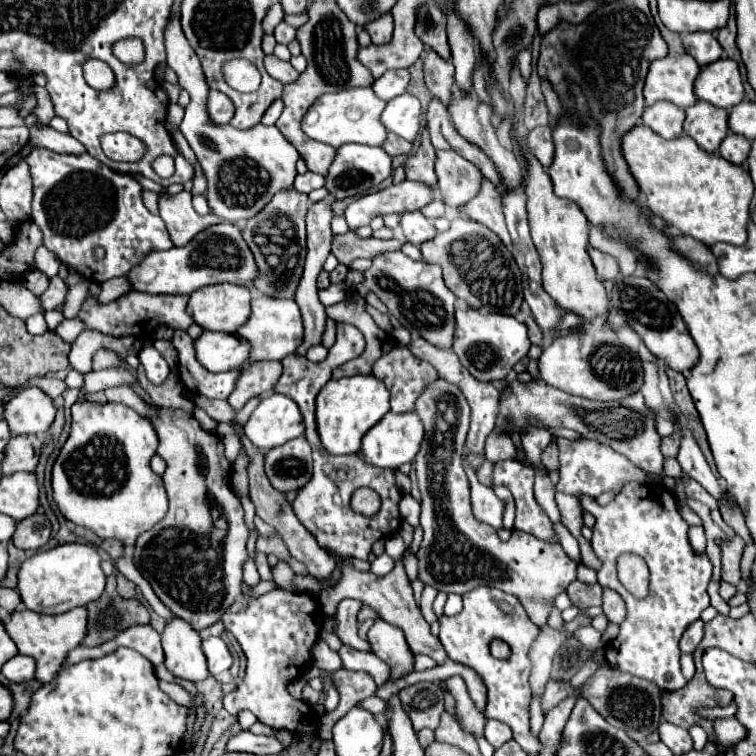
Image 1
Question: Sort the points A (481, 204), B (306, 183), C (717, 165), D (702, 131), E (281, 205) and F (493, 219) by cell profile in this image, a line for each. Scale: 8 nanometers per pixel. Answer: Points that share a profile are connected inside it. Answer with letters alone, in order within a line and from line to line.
A F
B
C
D
E

